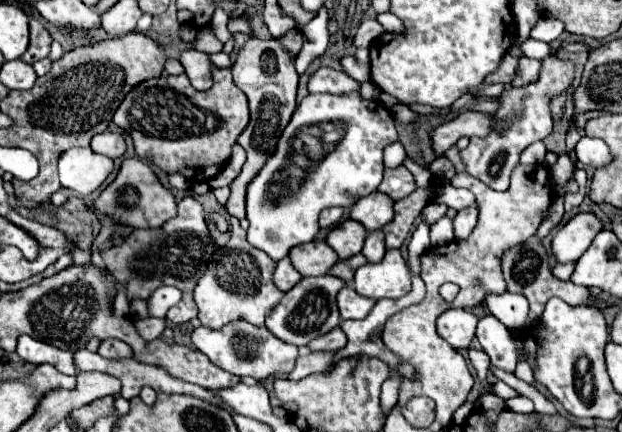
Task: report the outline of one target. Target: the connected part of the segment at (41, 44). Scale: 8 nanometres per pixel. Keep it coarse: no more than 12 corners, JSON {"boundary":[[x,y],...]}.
{"boundary":[[30,20],[26,63],[50,55],[52,37],[37,20]]}

